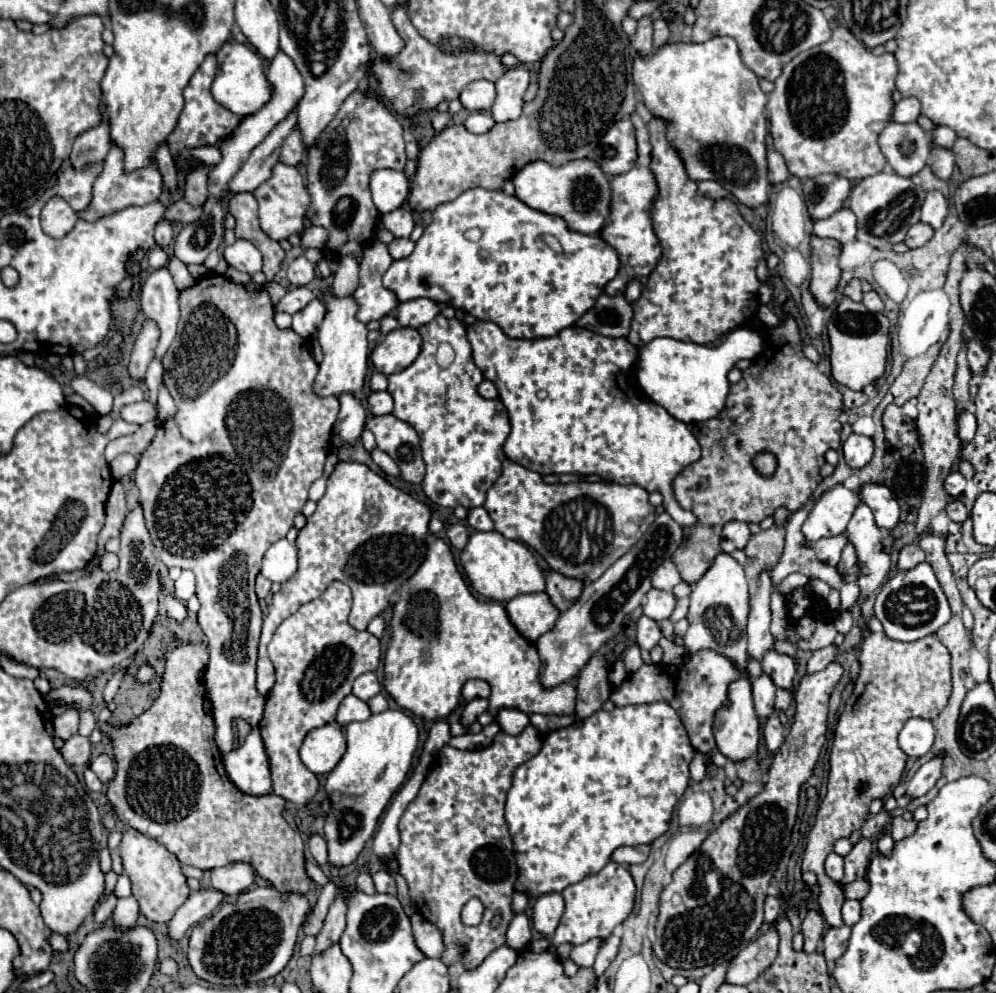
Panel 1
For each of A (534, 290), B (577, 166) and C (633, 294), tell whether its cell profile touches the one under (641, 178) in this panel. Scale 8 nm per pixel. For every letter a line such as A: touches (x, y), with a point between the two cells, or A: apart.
A: touches (618, 258)
B: touches (609, 204)
C: touches (628, 281)

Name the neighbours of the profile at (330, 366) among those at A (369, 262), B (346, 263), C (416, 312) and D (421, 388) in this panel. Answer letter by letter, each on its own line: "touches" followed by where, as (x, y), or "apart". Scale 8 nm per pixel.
A: touches (357, 310)
B: touches (339, 295)
C: apart
D: apart

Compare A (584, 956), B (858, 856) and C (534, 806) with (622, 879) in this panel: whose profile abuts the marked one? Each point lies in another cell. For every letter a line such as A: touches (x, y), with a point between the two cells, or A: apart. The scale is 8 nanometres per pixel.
A: touches (589, 940)
B: apart
C: touches (586, 875)

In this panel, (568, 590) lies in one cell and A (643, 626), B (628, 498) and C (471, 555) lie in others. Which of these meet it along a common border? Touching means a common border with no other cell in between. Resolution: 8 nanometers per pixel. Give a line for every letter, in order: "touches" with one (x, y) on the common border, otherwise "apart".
A: apart
B: touches (568, 575)
C: touches (544, 581)

